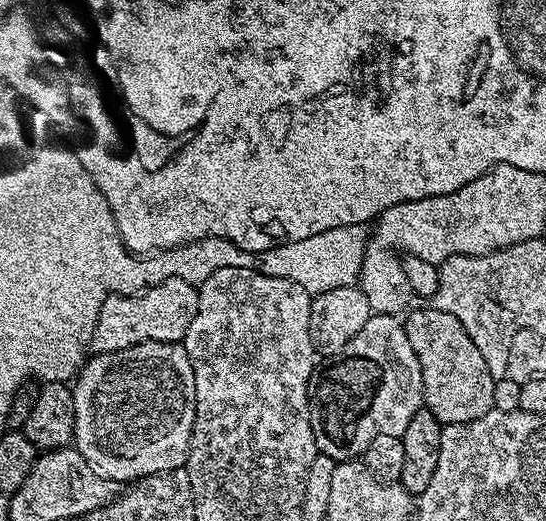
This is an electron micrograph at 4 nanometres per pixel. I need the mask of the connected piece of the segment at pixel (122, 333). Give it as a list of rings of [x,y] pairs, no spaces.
[[[183,276],[165,280],[142,294],[113,294],[101,308],[90,349],[95,354],[112,354],[142,342],[182,343],[198,311],[199,291],[196,283]]]

